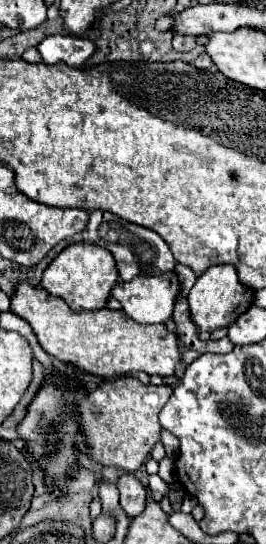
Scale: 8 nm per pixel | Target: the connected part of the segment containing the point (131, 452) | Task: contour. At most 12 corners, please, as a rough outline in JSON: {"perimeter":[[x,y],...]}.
{"perimeter":[[102,381],[78,405],[88,455],[134,473],[168,385]]}

